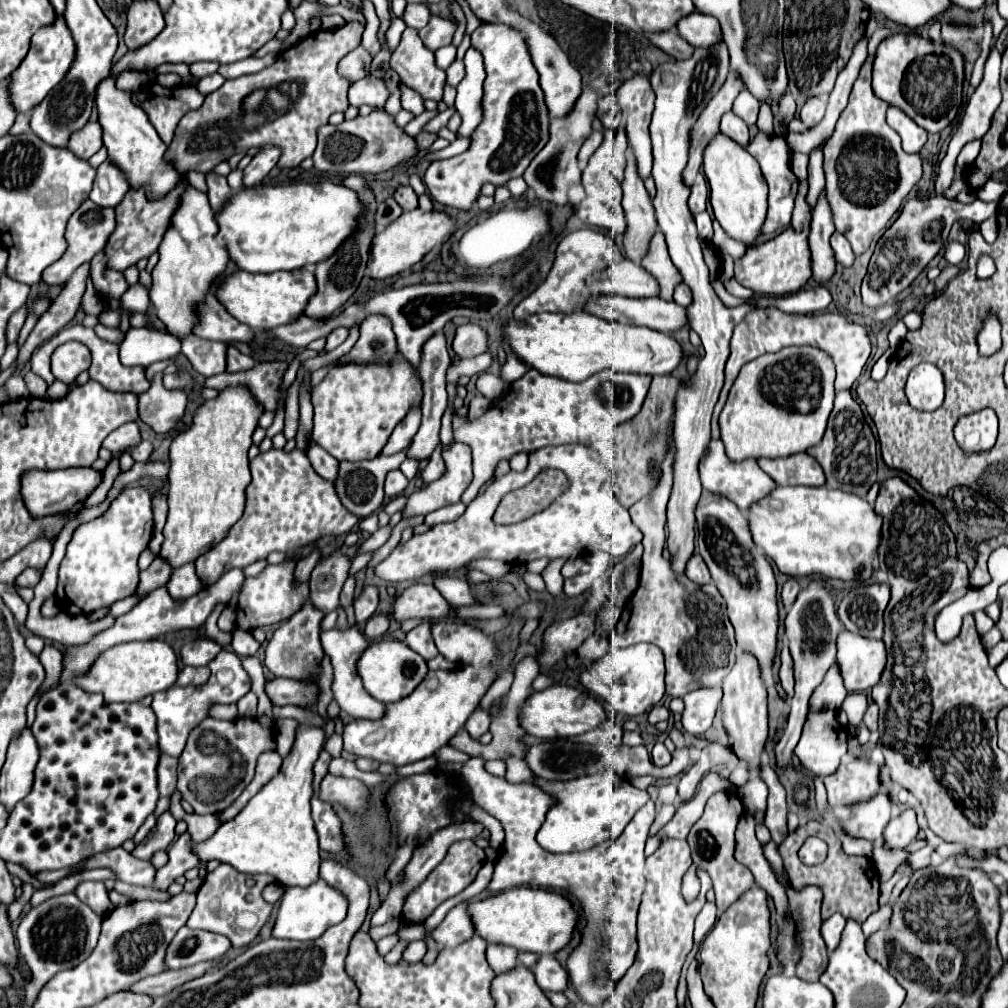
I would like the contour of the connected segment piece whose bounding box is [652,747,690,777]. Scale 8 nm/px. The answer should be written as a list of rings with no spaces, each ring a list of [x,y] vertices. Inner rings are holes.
[[[690,747],[684,749],[676,749],[672,753],[672,761],[666,767],[656,767],[652,771],[654,777],[676,777],[678,773],[682,773],[686,767],[690,765]]]

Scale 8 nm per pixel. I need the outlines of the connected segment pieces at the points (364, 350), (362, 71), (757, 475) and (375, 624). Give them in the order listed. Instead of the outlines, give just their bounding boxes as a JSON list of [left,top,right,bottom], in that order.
[[312,315,396,387],[338,45,372,83],[698,441,776,513],[364,615,390,641]]

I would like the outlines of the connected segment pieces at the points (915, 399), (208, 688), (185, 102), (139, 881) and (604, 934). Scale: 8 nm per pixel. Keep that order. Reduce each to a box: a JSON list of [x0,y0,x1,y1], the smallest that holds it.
[[906,363,944,411],[152,651,250,757],[132,83,204,145],[78,847,156,887],[462,757,656,1007]]

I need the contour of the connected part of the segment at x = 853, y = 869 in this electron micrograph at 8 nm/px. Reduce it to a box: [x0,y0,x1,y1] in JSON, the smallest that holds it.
[778,815,878,923]

